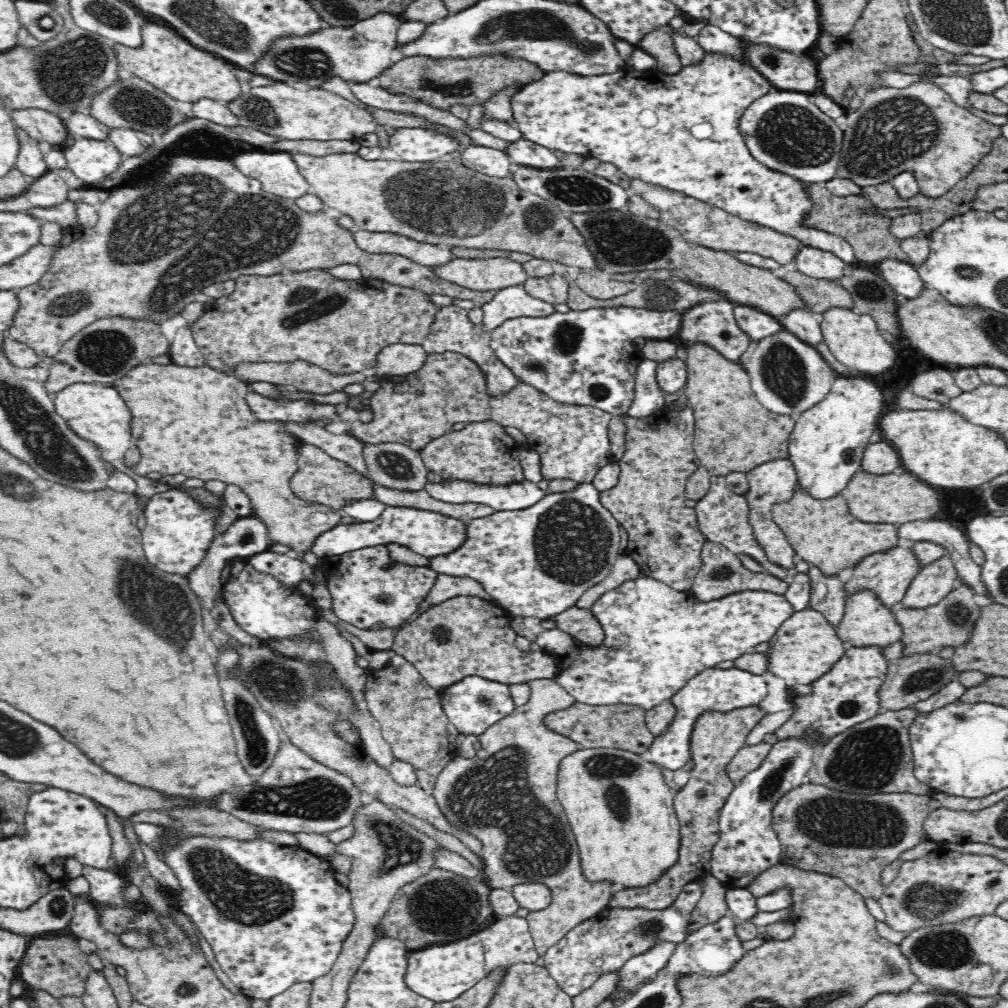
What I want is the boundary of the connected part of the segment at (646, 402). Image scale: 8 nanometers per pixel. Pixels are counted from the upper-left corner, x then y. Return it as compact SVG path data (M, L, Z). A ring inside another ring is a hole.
M644 357L635 374L634 398L627 413L633 418L654 415L658 408L663 408L664 392L656 381L657 362Z

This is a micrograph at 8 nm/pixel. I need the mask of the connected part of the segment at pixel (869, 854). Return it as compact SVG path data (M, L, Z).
M806 781L787 792L774 805L772 827L780 839L784 862L795 863L802 870L839 878L862 897L879 901L884 888L881 883L883 868L898 860L902 852L928 840L923 822L930 814L929 800L930 796L909 792L868 795L845 793Z

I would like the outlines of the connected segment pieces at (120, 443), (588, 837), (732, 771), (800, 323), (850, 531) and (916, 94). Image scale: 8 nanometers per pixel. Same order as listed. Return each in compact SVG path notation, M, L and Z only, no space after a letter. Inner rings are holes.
M74 383L63 388L53 395L56 415L66 421L67 427L75 432L80 438L95 444L101 458L114 465L114 470L120 473L127 473L137 483L134 491L140 497L144 505L157 493L165 492L173 488L171 484L155 481L145 476L136 474L133 469L124 464L126 450L133 445L131 437L130 421L132 415L124 399L118 394L114 386L102 385L98 383Z
M581 748L562 760L557 780L558 798L576 836L580 867L586 879L618 882L628 889L646 888L678 860L681 830L673 805L675 792L666 785L656 764L620 748Z
M762 741L756 745L746 745L738 750L732 762L726 765L726 776L735 783L741 781L749 772L756 770L766 756L770 754L772 745Z
M792 309L776 318L782 328L796 335L809 345L816 346L823 341L819 316L806 309Z
M798 484L789 497L782 497L772 507L773 519L782 529L788 543L796 551L796 554L802 556L802 559L810 565L816 565L824 575L834 576L840 570L846 572L846 567L850 562L859 564L859 562L869 554L887 551L898 544L899 533L897 525L892 523L868 523L862 522L851 515L846 499L838 494L829 499L816 499L810 493L799 488Z
M916 81L906 88L878 87L866 91L861 106L846 113L843 131L841 164L837 178L855 182L858 186L873 187L894 179L902 172L912 172L920 194L929 198L944 196L956 183L973 172L982 158L990 153L992 144L1002 132L994 125L958 106L951 96L932 81Z

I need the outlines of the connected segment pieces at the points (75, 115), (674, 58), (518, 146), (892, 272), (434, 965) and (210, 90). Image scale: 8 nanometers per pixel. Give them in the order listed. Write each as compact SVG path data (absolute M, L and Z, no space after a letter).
M71 112L70 116L62 121L66 131L68 131L65 145L81 139L109 140L109 126L106 126L102 121L96 120L89 113Z
M664 31L647 32L636 45L657 60L657 68L668 74L676 74L683 66L673 45L673 38Z
M525 137L508 143L508 154L520 167L554 170L562 166L554 151L531 143Z
M889 258L878 261L875 268L876 271L880 270L881 278L888 282L896 294L902 294L907 299L917 297L925 287L916 267L908 262Z
M477 934L448 944L410 950L407 959L408 970L404 974L406 985L410 990L435 1003L448 1002L458 998L487 974L484 947Z
M146 21L141 26L141 37L142 44L138 48L130 48L118 43L111 44L117 56L117 64L121 64L133 75L153 84L177 101L193 103L201 98L210 98L227 104L243 92L244 86L236 79L231 64L208 51L195 47L172 28Z

